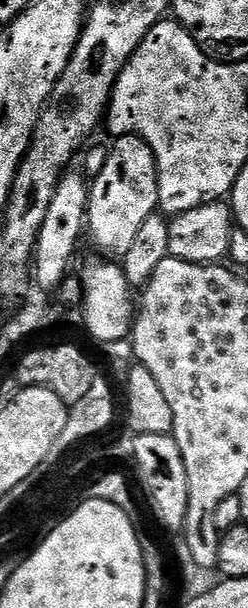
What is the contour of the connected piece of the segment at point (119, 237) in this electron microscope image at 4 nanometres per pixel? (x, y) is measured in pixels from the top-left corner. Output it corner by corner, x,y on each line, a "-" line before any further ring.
136,134
116,137
99,170
99,175
89,186
87,195
86,233
91,234
91,242
103,254
121,256
129,252
141,224
156,213
159,204
159,173
155,167
155,157

